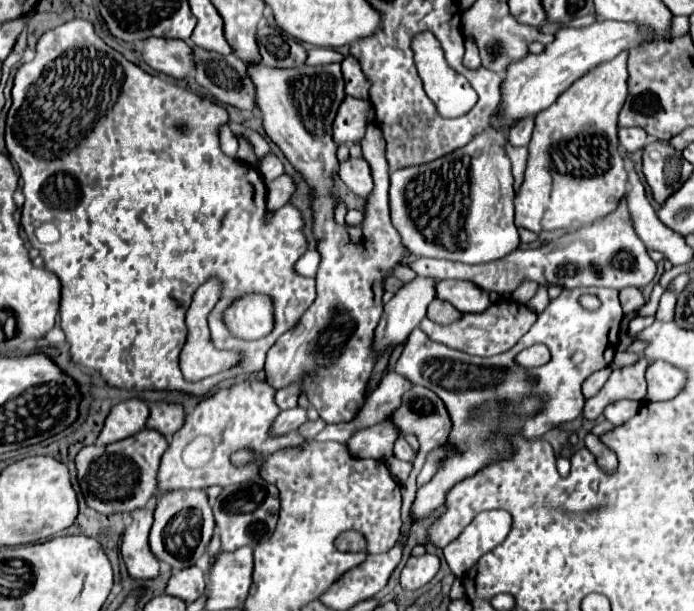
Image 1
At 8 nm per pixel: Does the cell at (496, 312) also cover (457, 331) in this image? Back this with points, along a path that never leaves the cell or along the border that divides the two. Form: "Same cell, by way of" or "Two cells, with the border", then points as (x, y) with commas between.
Same cell, by way of (489, 315), (473, 319)

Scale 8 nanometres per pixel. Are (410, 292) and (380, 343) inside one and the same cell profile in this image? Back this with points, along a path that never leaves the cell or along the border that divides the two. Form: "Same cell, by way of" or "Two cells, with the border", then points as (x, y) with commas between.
Same cell, by way of (393, 326), (381, 342)

